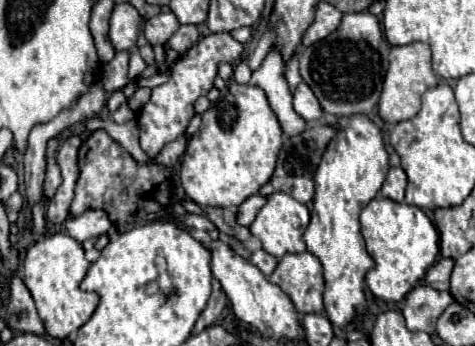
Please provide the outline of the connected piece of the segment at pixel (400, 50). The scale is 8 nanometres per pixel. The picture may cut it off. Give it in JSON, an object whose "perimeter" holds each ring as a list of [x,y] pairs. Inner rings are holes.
{"perimeter":[[[417,41],[403,47],[391,47],[389,53],[389,69],[383,81],[383,91],[379,99],[379,117],[385,123],[399,123],[405,119],[411,119],[421,109],[421,97],[427,89],[437,85],[437,75],[431,67],[431,49],[429,45]]]}

